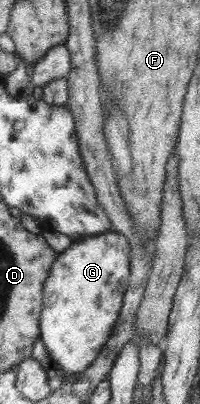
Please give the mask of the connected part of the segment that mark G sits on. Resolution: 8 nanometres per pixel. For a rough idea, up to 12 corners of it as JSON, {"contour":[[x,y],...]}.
{"contour":[[104,233],[58,253],[40,341],[81,373],[104,349],[128,243]]}

